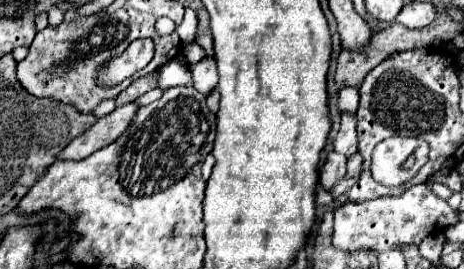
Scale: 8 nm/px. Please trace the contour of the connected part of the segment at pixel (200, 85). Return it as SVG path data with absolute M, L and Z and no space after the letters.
M206 56L204 60L200 60L198 64L192 66L192 76L194 76L194 88L198 92L202 92L204 96L216 88L218 84L218 68L216 68L216 60Z

